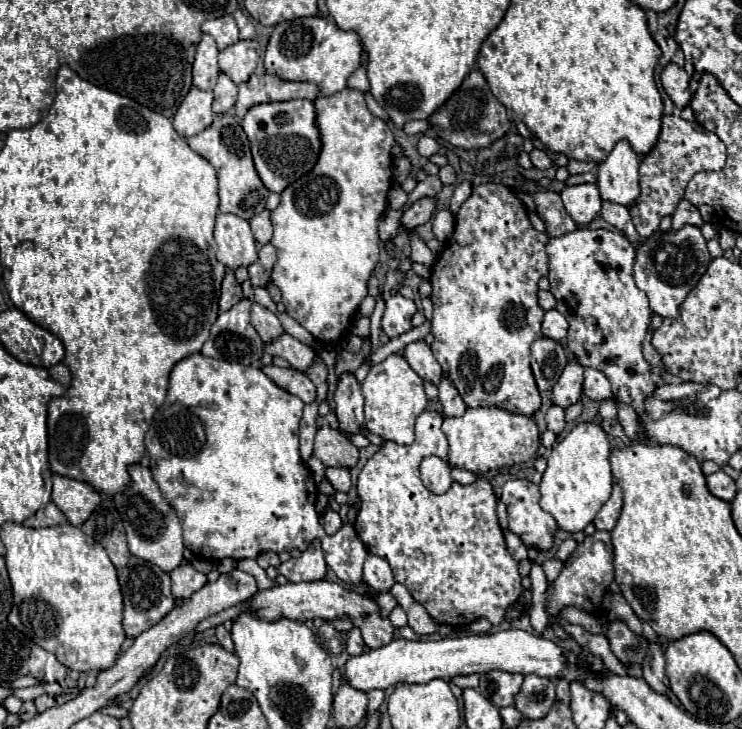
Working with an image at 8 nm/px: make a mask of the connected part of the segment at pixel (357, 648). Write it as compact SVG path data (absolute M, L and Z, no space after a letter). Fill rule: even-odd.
M352 627L348 633L348 641L346 641L346 653L348 655L360 655L364 653L364 639L358 627Z

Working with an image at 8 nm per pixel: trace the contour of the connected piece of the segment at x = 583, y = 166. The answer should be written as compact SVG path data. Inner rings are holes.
M572 159L566 169L568 169L570 175L578 175L578 173L588 173L588 171L592 171L594 167L596 167L594 163L584 163L584 161L574 161L574 159Z

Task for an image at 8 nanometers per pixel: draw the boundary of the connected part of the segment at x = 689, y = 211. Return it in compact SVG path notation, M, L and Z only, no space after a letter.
M682 199L680 203L678 203L678 207L676 207L676 211L674 211L674 215L672 215L672 229L676 231L676 229L680 229L682 225L686 225L686 223L690 223L690 225L696 225L696 227L702 227L702 217L700 217L700 211L688 201L688 199Z

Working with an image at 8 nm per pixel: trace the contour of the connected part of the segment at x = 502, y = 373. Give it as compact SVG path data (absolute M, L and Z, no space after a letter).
M488 183L488 185L478 185L472 189L472 195L464 201L460 213L456 215L456 227L454 227L454 235L450 237L450 241L446 243L444 251L438 255L438 259L432 265L432 303L434 303L434 315L432 315L432 333L434 333L434 343L430 345L434 351L434 357L438 359L438 363L442 365L444 373L448 375L448 379L452 381L452 385L458 389L460 397L464 399L464 403L468 407L498 407L504 409L508 413L520 413L520 415L534 415L540 405L540 393L536 387L536 381L532 377L532 369L530 369L530 345L542 337L542 315L544 311L538 305L538 279L542 275L548 273L548 257L546 257L546 243L548 243L548 235L546 233L538 233L528 217L526 211L522 207L522 203L514 197L514 193L506 187L506 185L496 185L496 183Z

